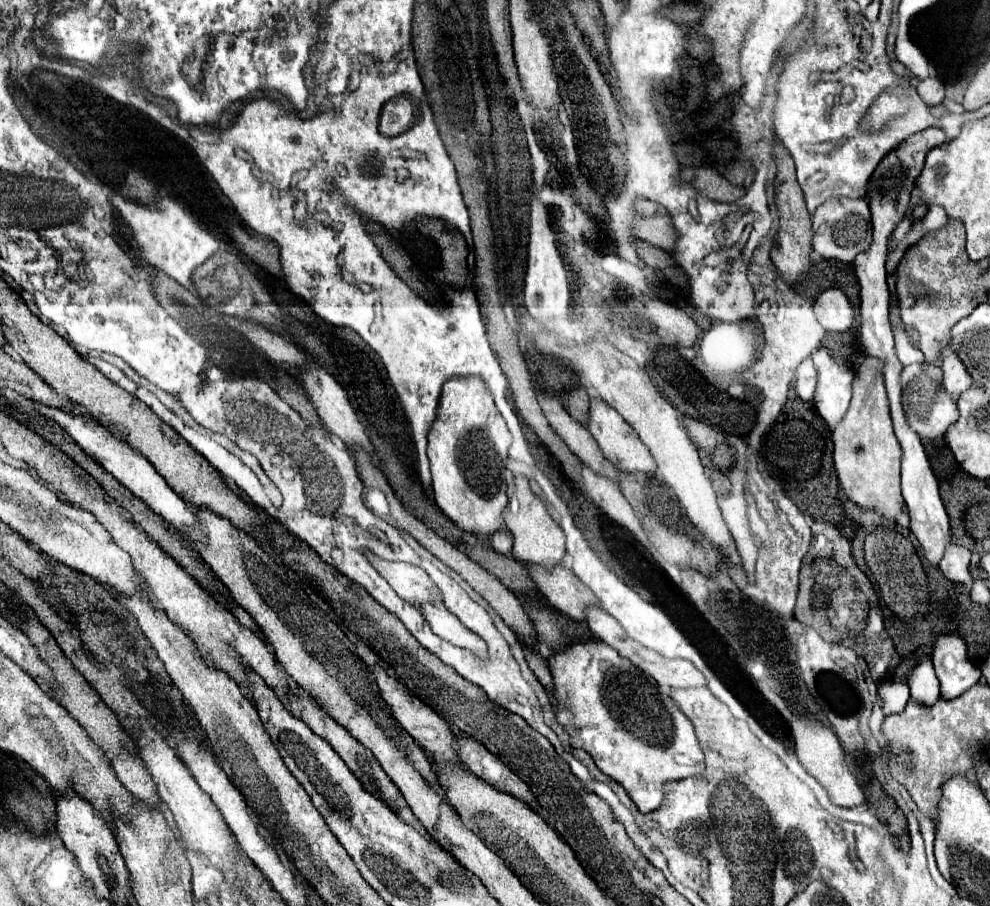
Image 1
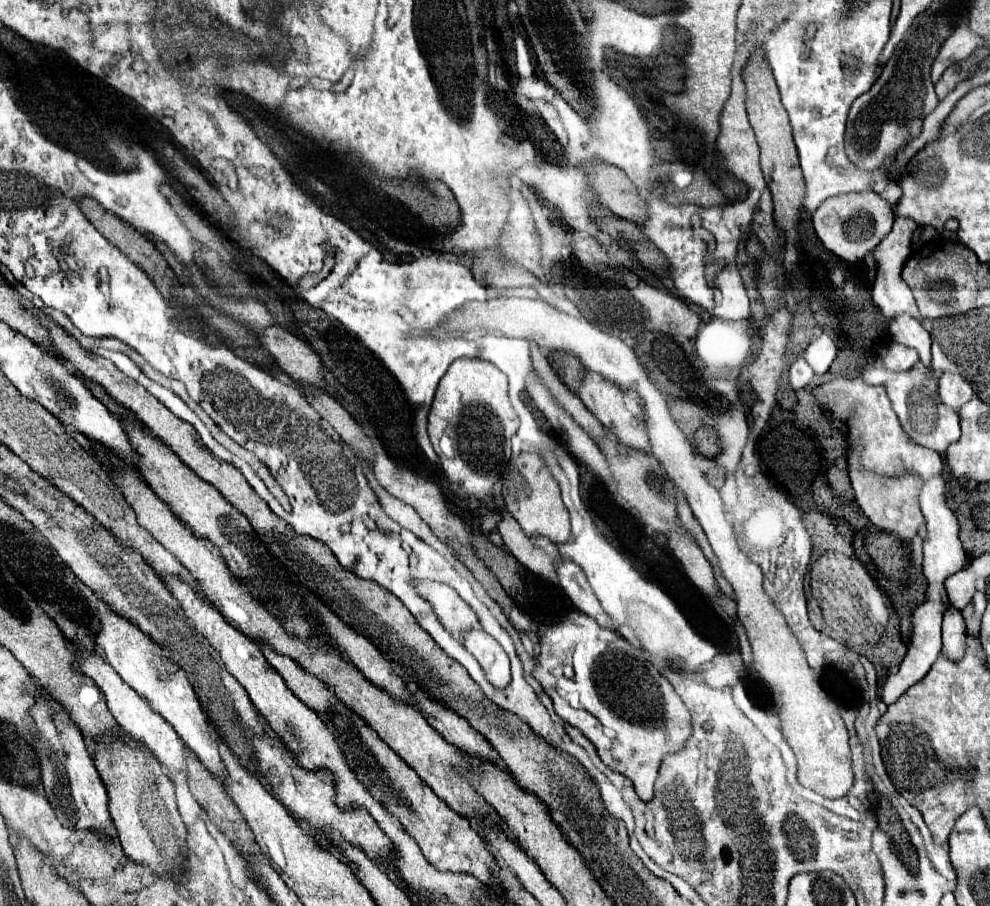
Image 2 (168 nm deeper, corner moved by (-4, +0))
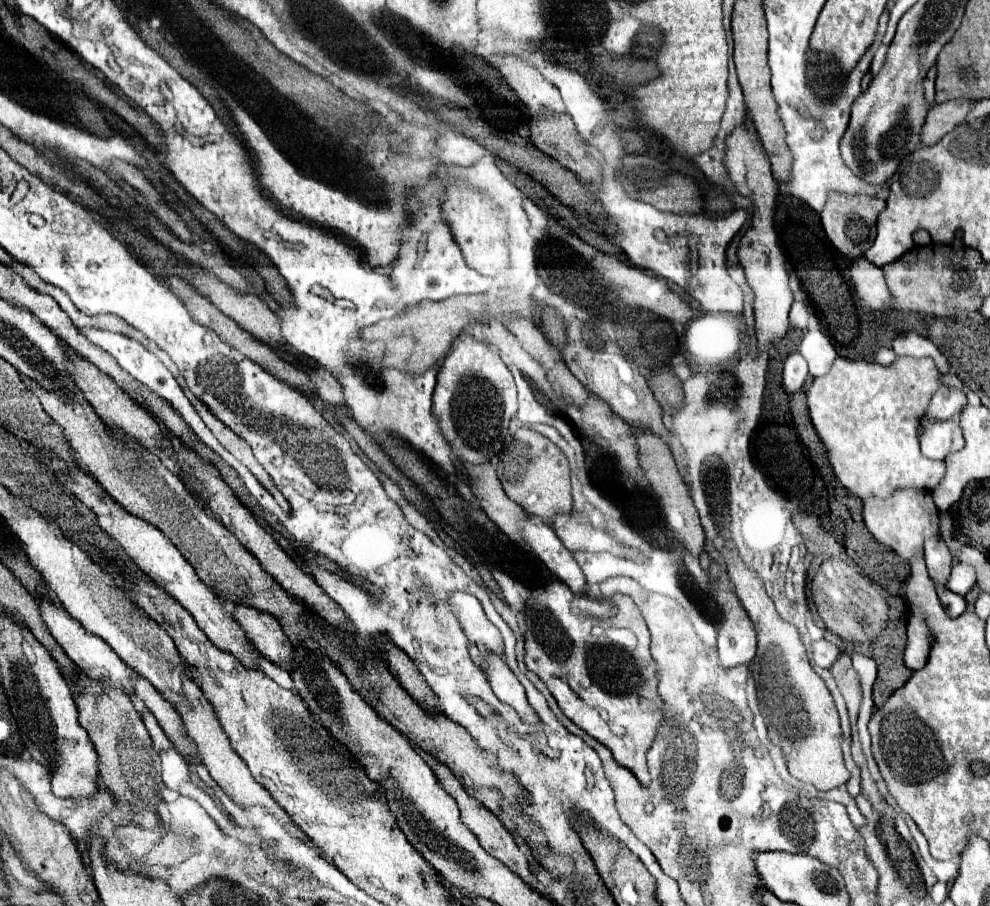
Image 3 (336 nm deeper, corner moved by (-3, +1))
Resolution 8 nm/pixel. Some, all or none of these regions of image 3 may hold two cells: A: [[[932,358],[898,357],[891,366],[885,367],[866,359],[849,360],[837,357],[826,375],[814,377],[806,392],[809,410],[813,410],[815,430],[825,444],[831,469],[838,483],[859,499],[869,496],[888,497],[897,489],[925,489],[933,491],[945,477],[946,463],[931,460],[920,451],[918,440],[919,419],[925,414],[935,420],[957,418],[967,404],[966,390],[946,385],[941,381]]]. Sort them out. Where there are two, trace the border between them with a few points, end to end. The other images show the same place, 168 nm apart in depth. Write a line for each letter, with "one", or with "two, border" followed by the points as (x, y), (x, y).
A: two, border (944, 383), (930, 397), (925, 413)

